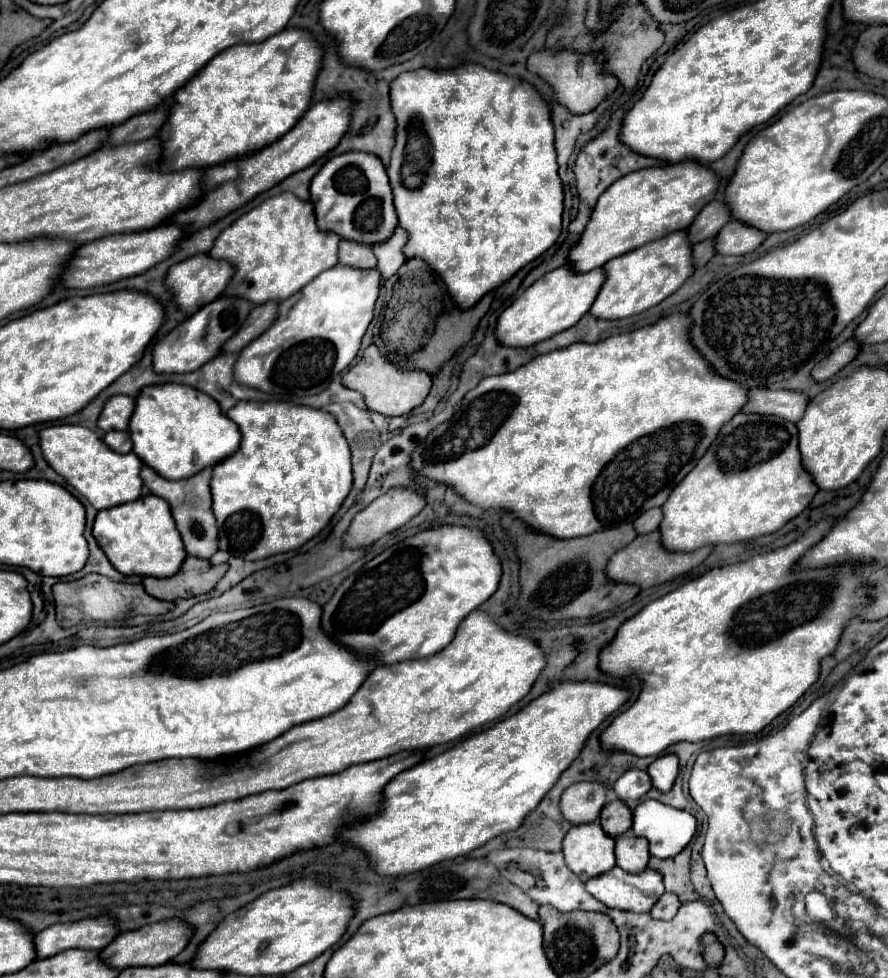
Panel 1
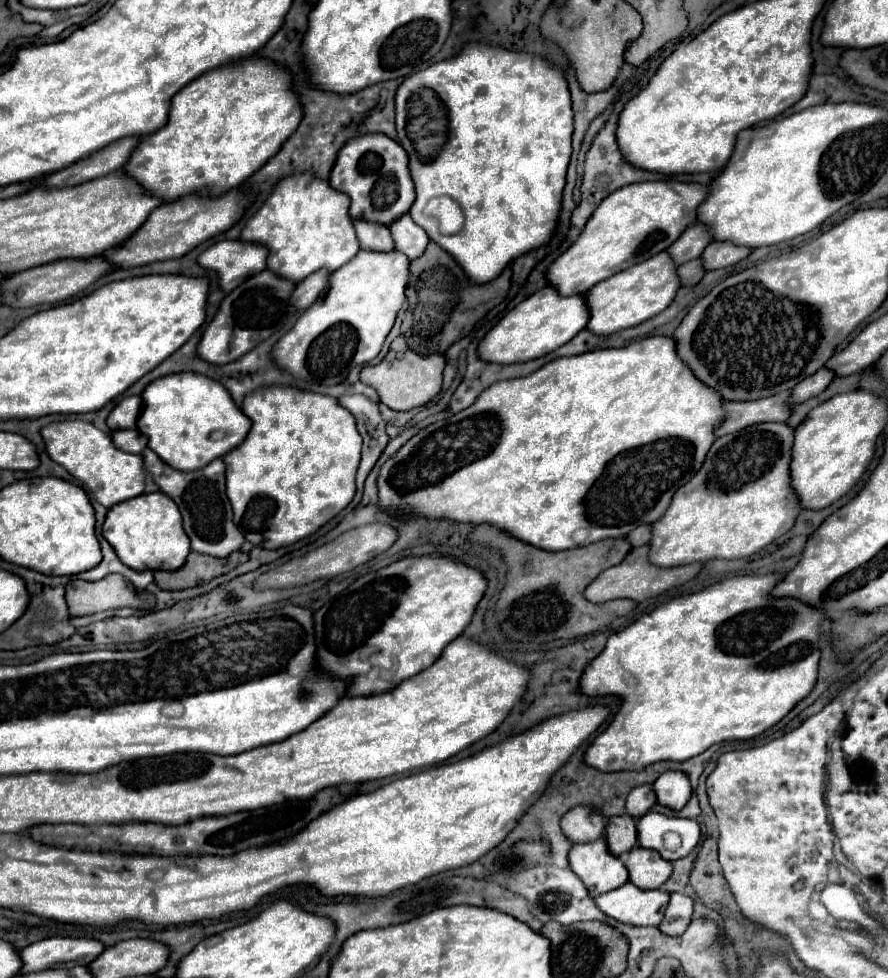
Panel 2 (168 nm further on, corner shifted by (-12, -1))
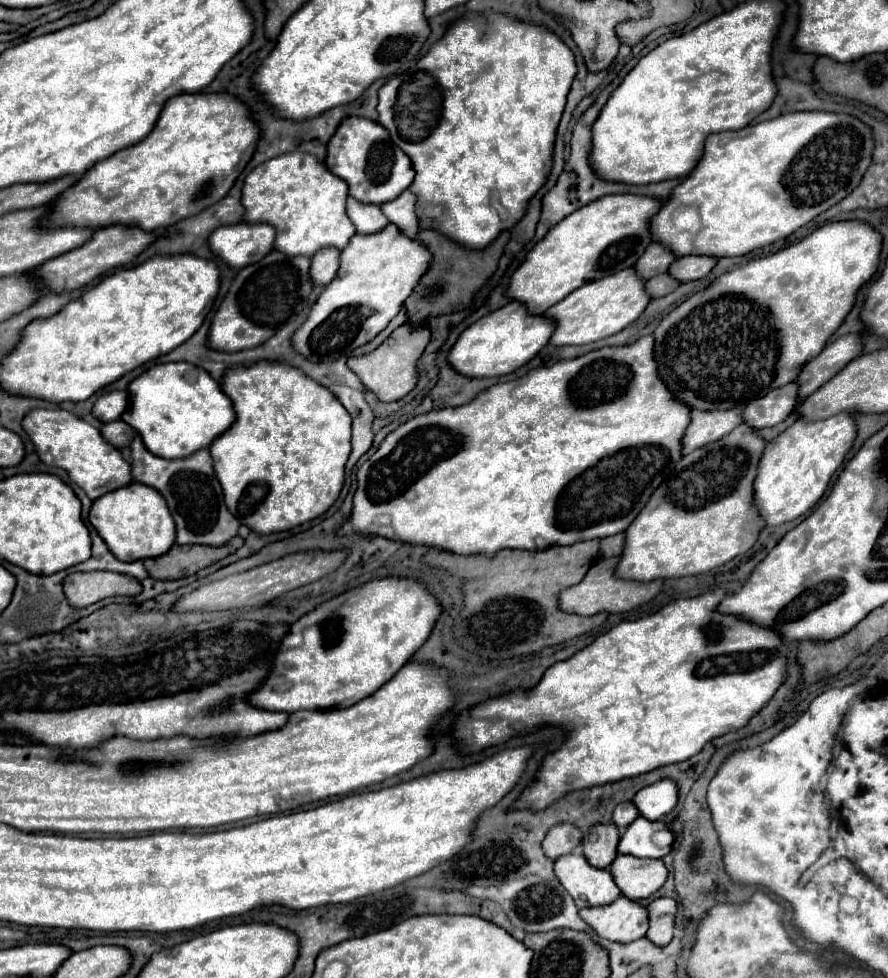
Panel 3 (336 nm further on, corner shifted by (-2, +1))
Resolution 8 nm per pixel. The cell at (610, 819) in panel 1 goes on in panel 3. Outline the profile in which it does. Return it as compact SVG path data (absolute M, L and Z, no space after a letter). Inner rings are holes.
M598 823L592 825L590 831L582 839L582 853L586 855L588 863L600 869L606 869L614 857L618 855L620 831L614 823Z

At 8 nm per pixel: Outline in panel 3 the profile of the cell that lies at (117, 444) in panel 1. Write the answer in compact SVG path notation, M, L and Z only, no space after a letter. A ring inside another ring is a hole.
M114 421L114 423L106 423L102 429L100 429L100 433L102 433L102 437L110 443L110 445L114 445L114 447L128 447L130 443L132 443L132 439L136 437L136 431L130 427L130 425L126 425L124 421Z

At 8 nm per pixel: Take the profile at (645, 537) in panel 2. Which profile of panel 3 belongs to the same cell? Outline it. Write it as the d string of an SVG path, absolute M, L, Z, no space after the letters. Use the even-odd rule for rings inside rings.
M618 533L618 535L612 535L612 537L606 537L600 541L600 557L616 557L622 553L624 549L624 541L626 541L626 535L624 533Z

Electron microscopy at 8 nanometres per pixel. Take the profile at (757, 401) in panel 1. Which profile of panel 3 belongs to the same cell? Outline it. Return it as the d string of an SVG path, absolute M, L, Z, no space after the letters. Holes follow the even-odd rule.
M744 407L738 409L710 409L710 411L692 411L692 421L684 435L684 455L708 445L710 441L718 441L718 437L724 437L734 427L738 427L742 419Z

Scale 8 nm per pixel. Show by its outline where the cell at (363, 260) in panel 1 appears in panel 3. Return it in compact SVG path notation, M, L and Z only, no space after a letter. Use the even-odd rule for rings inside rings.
M348 197L348 205L346 205L346 215L350 217L350 221L356 227L356 233L360 235L372 235L382 231L388 221L386 217L382 217L380 207L376 205L362 205L360 201L354 201L352 197Z

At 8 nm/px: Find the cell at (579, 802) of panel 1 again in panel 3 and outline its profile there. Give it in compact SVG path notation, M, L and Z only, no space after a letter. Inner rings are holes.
M558 823L558 825L554 825L548 831L548 835L546 835L544 843L542 843L542 849L552 861L556 861L562 855L578 851L578 847L582 843L582 837L584 835L582 835L582 831L576 825L572 825L572 823Z

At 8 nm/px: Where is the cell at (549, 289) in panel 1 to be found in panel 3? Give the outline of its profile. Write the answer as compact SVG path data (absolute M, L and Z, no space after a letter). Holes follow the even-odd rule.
M510 301L508 305L496 309L494 313L472 323L452 347L448 361L458 369L458 373L466 373L468 377L500 377L516 371L526 365L540 349L550 341L554 333L554 323L544 315L528 315L528 309L520 301Z

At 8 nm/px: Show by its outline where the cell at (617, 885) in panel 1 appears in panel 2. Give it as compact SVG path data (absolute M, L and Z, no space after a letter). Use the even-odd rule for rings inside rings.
M628 881L620 889L614 889L610 893L596 897L596 907L604 915L624 925L658 927L664 917L668 899L670 895L660 889L642 891Z

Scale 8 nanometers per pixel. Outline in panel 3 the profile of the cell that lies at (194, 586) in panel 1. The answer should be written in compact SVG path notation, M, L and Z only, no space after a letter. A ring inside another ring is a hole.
M234 537L234 541L228 541L228 545L222 545L218 549L206 547L206 545L190 545L190 547L174 545L166 555L156 559L146 559L144 567L152 579L162 579L162 581L182 579L182 577L190 577L198 573L200 569L214 565L216 561L240 549L242 543L244 539Z

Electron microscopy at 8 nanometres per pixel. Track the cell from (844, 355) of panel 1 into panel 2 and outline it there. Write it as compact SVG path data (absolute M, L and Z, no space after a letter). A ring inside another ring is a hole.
M820 369L816 371L816 375L810 375L808 379L800 381L794 389L792 389L792 395L788 399L788 405L794 407L798 403L804 403L816 395L820 395L828 385L830 381L834 379L834 373L832 371L826 371L826 369Z

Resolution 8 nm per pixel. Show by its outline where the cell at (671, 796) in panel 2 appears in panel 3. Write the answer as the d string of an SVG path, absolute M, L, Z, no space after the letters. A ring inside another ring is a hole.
M660 779L644 789L640 789L634 797L634 805L642 817L650 821L664 819L678 803L678 785L672 779Z

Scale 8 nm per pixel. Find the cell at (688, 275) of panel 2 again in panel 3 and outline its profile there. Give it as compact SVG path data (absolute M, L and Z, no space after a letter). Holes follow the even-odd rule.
M666 271L666 273L660 273L660 275L652 277L650 281L646 281L646 291L648 291L652 297L664 297L664 295L672 293L678 285L680 285L678 279L674 281L674 277Z

